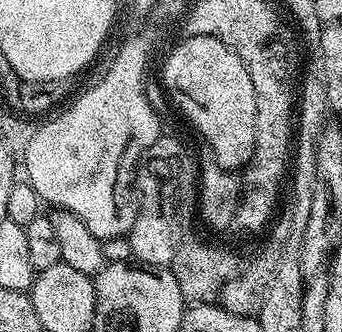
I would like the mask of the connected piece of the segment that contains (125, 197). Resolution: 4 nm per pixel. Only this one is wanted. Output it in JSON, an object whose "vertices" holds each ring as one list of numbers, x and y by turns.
{"vertices":[[141,39,130,40,129,44,125,44,125,49,121,49,122,56,117,56,114,69,103,72,99,81,91,89,84,90,59,117,52,118,47,125,39,124,24,160,25,176,43,202,80,219,80,223,84,223,84,227,88,227,88,231,92,231,92,235,96,235,101,242,113,237,125,238,132,231,139,199,135,190,135,170,143,159,143,153,152,143,156,143,163,132,163,122,148,105,145,82,141,80,146,46,146,41]]}

